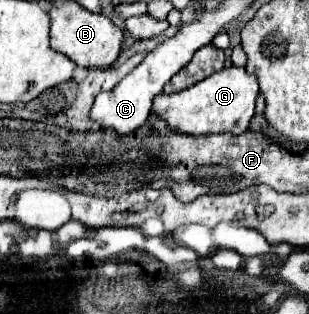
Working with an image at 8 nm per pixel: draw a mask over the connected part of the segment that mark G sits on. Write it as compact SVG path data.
M224 67L222 71L206 77L204 81L172 93L172 95L158 95L152 105L152 113L166 119L170 129L178 129L186 135L212 135L212 133L232 133L242 135L248 131L250 119L254 117L256 97L258 97L258 79L256 75L248 73L246 67Z

